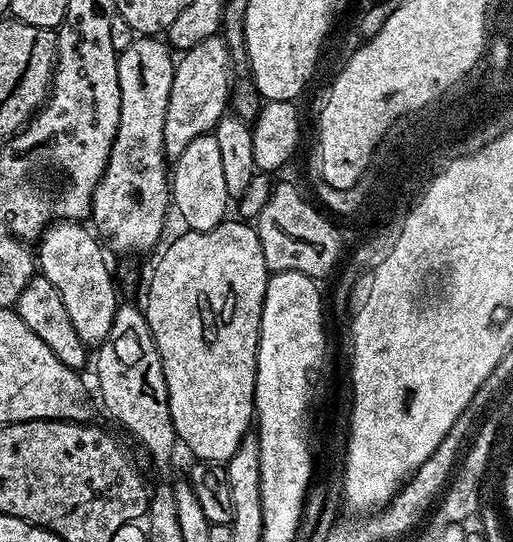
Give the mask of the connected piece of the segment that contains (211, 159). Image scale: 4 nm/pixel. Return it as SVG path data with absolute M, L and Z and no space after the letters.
M215 135L194 138L194 142L190 142L190 146L175 157L170 172L170 200L175 211L177 208L181 218L188 223L185 225L193 232L205 232L224 223L224 211L228 208L230 197L226 190L226 177L222 175L222 157Z

